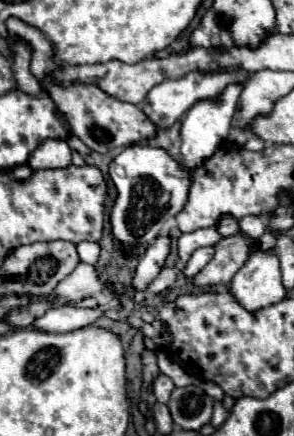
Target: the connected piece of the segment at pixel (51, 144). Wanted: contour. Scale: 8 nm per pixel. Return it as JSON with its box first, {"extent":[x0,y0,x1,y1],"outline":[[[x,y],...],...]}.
{"extent":[29,139,71,171],"outline":[[[47,139],[33,151],[29,165],[35,171],[39,171],[39,169],[67,169],[71,165],[71,149],[69,149],[67,141]]]}

